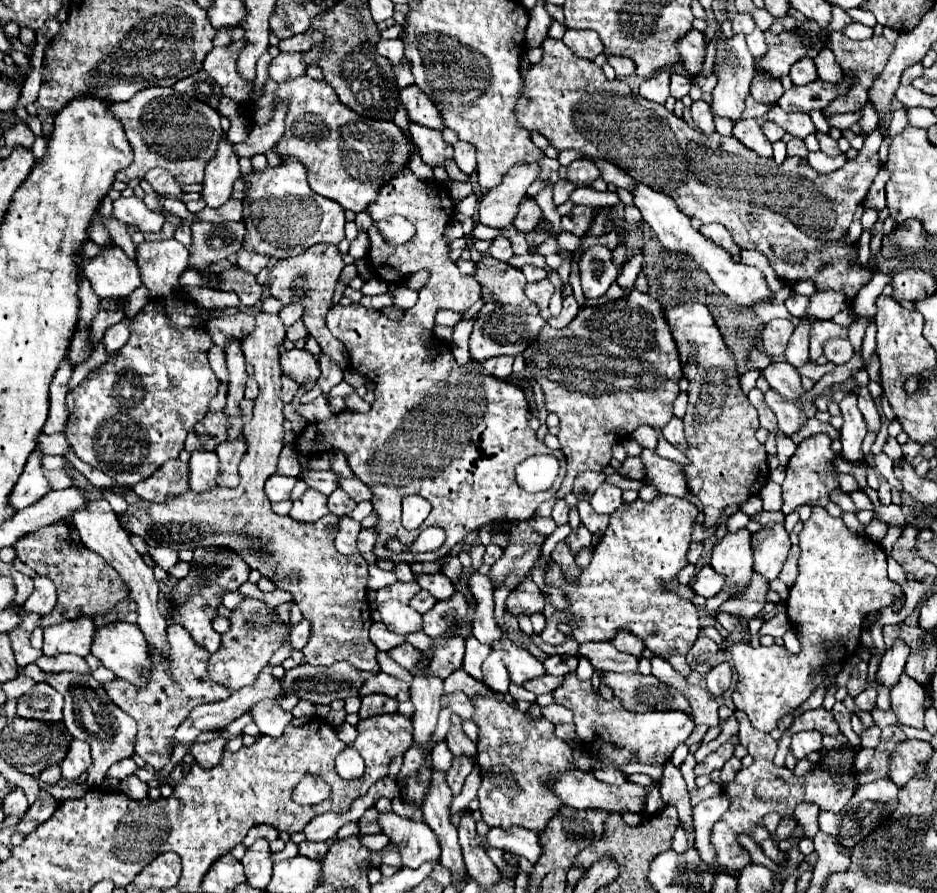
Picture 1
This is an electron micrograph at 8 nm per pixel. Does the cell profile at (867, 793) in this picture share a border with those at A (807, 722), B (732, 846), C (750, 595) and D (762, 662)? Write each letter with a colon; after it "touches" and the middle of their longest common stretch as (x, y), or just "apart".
A: apart
B: touches (844, 806)
C: apart
D: apart

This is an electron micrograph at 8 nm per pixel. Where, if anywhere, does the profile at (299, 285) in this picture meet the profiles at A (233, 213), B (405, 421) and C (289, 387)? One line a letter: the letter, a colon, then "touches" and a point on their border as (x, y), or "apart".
A: apart
B: touches (336, 338)
C: apart

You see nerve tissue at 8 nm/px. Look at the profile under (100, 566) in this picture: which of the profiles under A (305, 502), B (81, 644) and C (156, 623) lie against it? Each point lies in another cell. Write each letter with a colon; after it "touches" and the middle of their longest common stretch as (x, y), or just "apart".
A: apart
B: touches (69, 619)
C: touches (108, 563)

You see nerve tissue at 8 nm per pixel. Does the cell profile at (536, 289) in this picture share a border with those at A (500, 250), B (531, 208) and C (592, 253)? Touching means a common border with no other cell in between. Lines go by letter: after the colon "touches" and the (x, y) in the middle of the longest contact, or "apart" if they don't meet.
A: apart
B: apart
C: apart

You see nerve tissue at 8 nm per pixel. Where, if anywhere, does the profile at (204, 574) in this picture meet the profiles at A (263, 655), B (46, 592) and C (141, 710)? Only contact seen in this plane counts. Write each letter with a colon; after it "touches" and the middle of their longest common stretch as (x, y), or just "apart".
A: touches (219, 645)
B: apart
C: touches (192, 635)

